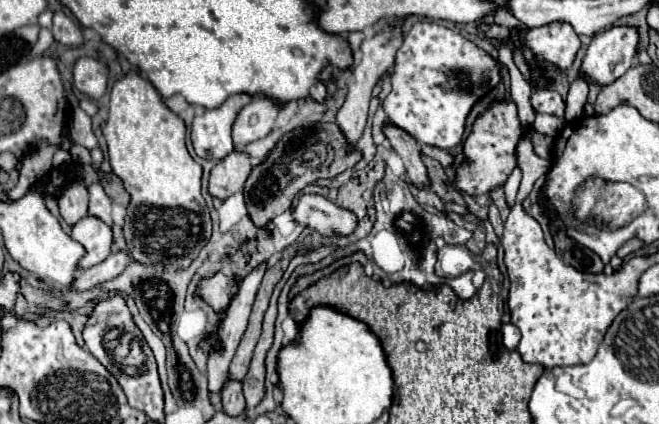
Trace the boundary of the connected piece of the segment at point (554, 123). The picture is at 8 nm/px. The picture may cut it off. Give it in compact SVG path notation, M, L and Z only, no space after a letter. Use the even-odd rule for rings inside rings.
M537 114L535 116L535 130L541 134L547 134L551 138L557 138L559 132L563 130L563 126L565 126L565 120L561 120L561 118L555 118L549 114Z

